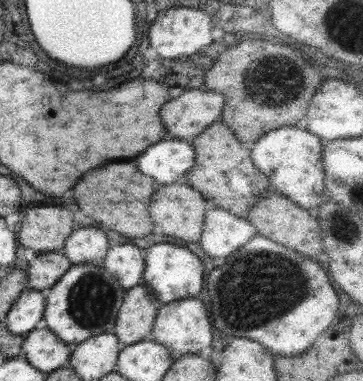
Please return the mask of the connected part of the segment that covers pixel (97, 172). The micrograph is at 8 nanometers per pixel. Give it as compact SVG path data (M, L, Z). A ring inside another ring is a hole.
M113 162L85 172L85 176L75 186L73 200L81 208L83 215L93 218L93 222L103 230L115 231L133 238L143 238L145 234L156 233L147 210L154 185L152 178L137 172L137 166Z

